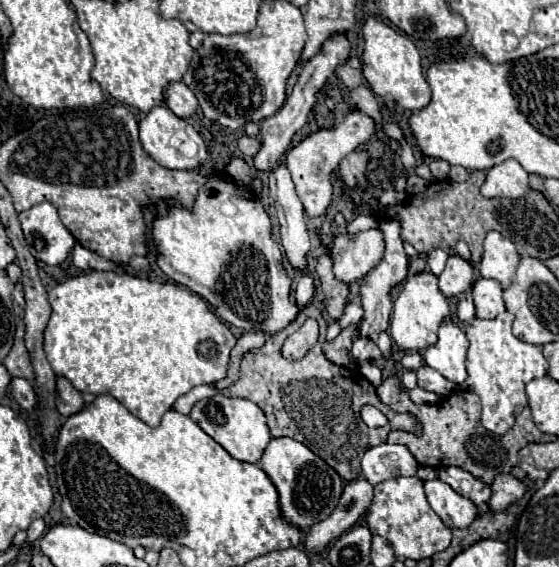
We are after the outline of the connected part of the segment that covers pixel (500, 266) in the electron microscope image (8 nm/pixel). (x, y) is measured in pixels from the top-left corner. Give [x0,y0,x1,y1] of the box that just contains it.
[479,232,519,288]

